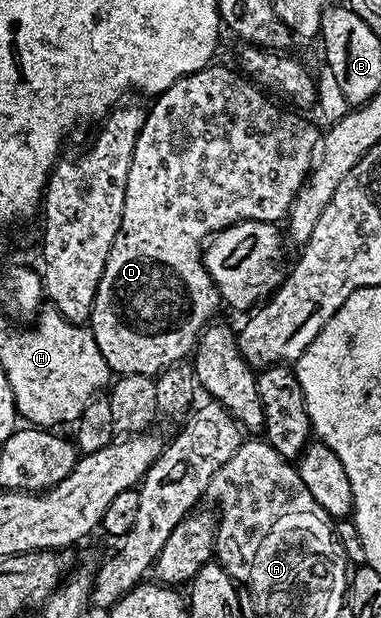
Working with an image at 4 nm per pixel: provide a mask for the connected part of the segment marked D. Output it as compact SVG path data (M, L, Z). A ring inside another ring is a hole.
M211 65L209 67L205 67L204 69L200 69L196 73L192 73L191 75L183 75L180 81L176 81L170 86L167 91L162 92L161 95L157 96L153 100L154 104L149 104L148 112L146 115L146 121L142 126L140 131L140 137L136 139L136 149L132 153L132 169L128 171L128 185L125 189L125 197L124 197L124 217L120 221L120 229L116 233L116 241L112 241L112 249L108 253L108 261L104 265L104 273L100 277L100 285L98 286L98 292L96 293L96 297L94 298L94 312L90 314L90 321L88 324L89 330L94 333L94 340L96 341L96 345L100 349L100 353L104 357L104 361L106 364L110 366L111 372L115 376L121 377L123 375L149 375L151 377L157 377L162 374L163 371L168 367L174 366L175 363L181 363L183 360L187 358L193 352L194 348L198 346L198 336L202 334L203 331L206 330L208 324L215 318L214 315L218 311L218 303L220 307L220 296L218 294L218 287L212 281L212 277L208 273L208 269L206 268L206 260L204 258L204 244L211 237L218 234L223 228L226 227L234 227L238 223L243 223L244 221L248 221L251 219L252 221L260 221L261 223L273 223L277 224L279 222L278 219L285 220L287 216L289 216L290 208L294 206L294 200L298 198L312 168L316 163L316 152L320 147L320 131L318 135L318 131L313 127L312 124L309 123L306 119L301 119L298 114L293 110L285 111L282 107L277 107L276 104L273 103L275 100L271 98L269 94L263 88L255 85L249 78L243 77L237 70L229 71L226 67L217 67L217 65Z

